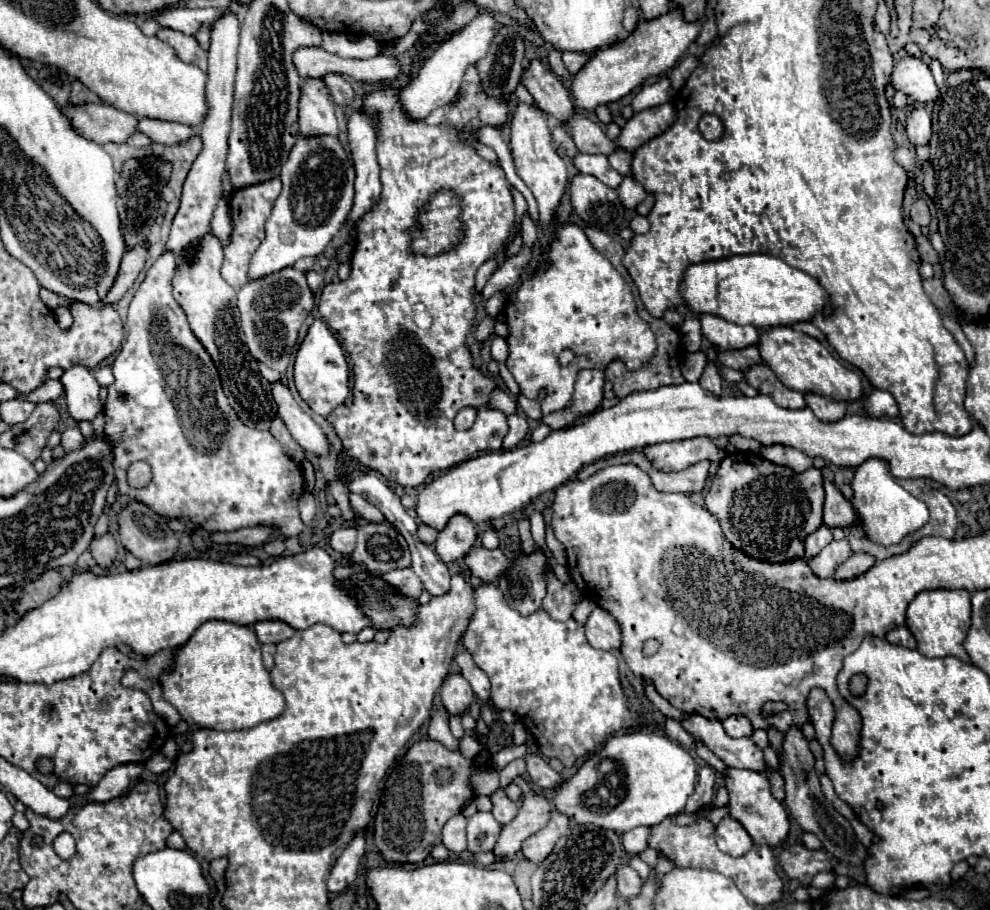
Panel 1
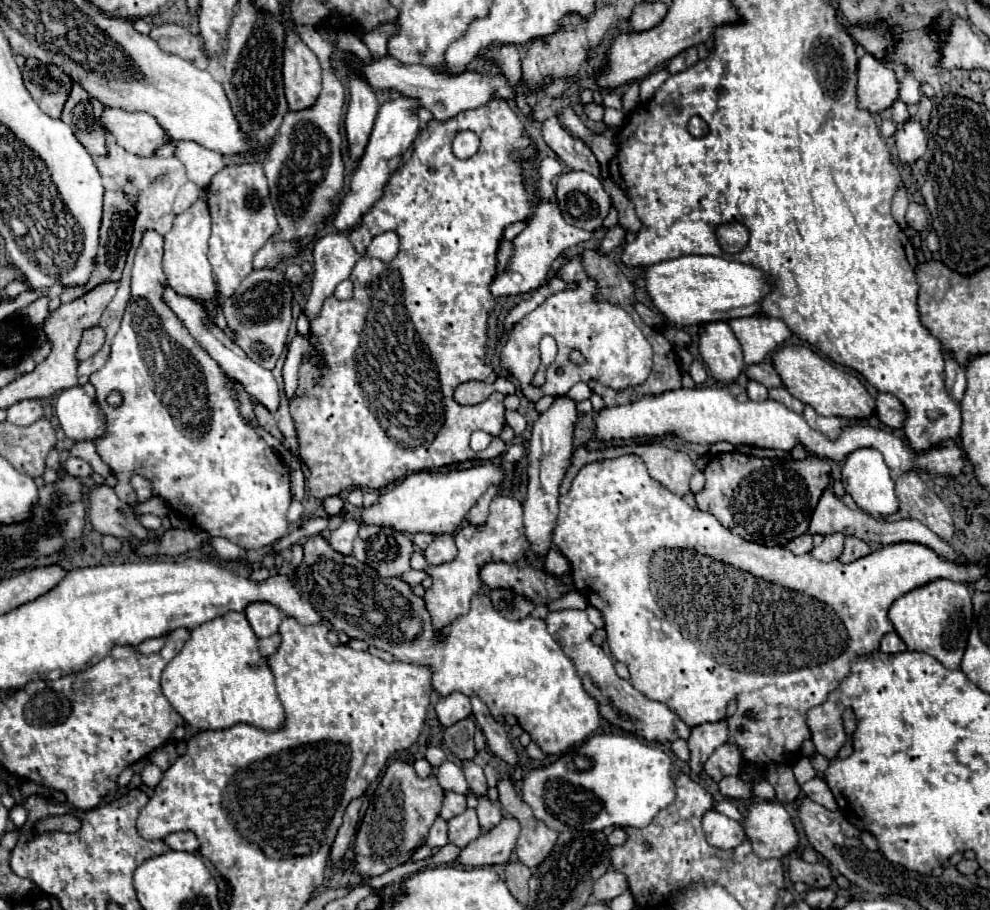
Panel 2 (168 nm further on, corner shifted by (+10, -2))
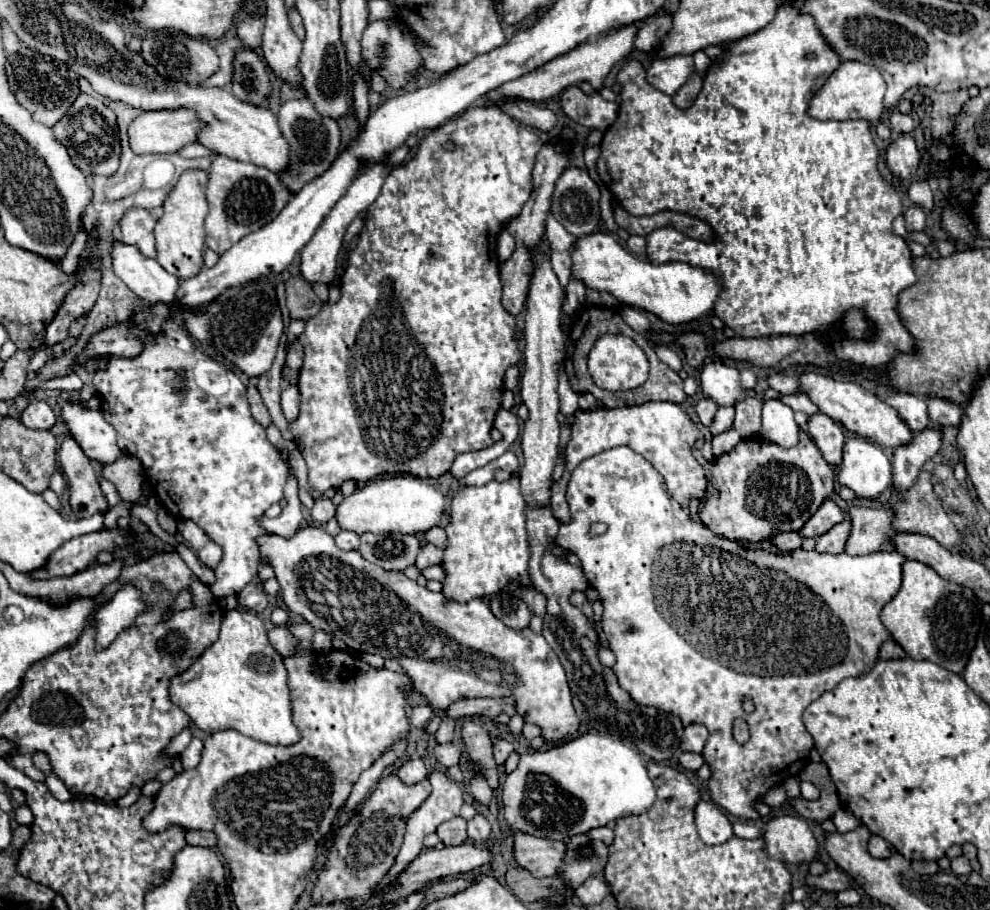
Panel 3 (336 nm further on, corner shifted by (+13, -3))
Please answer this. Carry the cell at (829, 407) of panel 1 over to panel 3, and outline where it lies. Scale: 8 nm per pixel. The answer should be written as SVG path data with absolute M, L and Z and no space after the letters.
M823 413L809 417L809 435L829 465L833 467L841 465L841 449L845 437L843 437L843 429L831 417Z

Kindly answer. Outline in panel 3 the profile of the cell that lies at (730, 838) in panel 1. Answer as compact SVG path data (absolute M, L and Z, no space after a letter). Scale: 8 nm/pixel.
M699 801L695 807L695 825L699 831L699 837L707 845L725 843L733 837L733 827L727 815L709 801Z

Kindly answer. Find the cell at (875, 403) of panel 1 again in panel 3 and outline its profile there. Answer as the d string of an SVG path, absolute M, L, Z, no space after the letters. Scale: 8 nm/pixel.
M893 393L885 399L885 403L895 407L913 431L921 431L931 425L931 419L927 415L927 401L923 397L909 393Z

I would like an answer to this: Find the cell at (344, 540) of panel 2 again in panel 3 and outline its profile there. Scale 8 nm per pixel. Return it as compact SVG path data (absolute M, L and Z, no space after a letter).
M341 531L341 533L335 537L335 543L337 543L341 549L345 549L345 551L357 549L357 547L359 547L359 535L353 533L353 531Z

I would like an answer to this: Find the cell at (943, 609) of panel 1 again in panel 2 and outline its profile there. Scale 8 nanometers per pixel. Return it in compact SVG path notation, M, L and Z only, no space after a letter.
M950 580L928 582L904 596L900 596L888 610L898 636L912 652L926 652L946 668L958 668L966 650L966 640L972 624L972 594L966 584Z

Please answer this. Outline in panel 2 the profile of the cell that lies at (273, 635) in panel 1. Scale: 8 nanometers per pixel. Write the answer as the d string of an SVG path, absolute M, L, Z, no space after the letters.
M254 602L246 608L246 618L258 638L268 638L278 632L284 614L266 602Z

